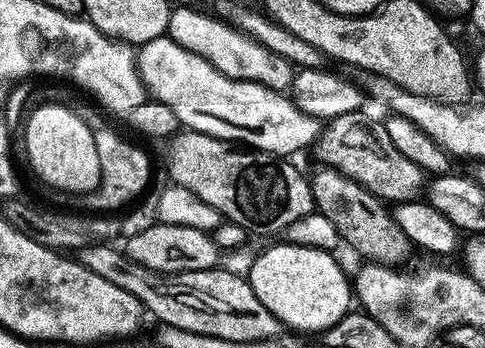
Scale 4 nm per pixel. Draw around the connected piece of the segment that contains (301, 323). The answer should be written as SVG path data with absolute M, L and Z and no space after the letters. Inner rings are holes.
M281 241L280 246L264 250L246 270L249 284L254 288L254 296L278 316L285 327L296 330L316 330L322 332L344 314L349 313L351 302L354 302L354 290L350 278L335 262L333 255L326 250L296 246L293 242Z

